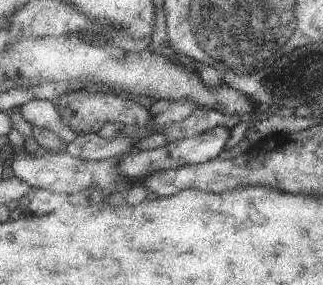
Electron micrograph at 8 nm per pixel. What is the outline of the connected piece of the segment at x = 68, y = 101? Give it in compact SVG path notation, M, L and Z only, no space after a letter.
M86 88L77 89L75 91L67 91L53 102L57 106L57 110L61 113L65 124L68 124L78 135L86 135L89 133L97 133L107 123L124 123L135 126L147 126L150 122L151 111L145 106L141 106L139 102L121 98L116 93L92 93Z

